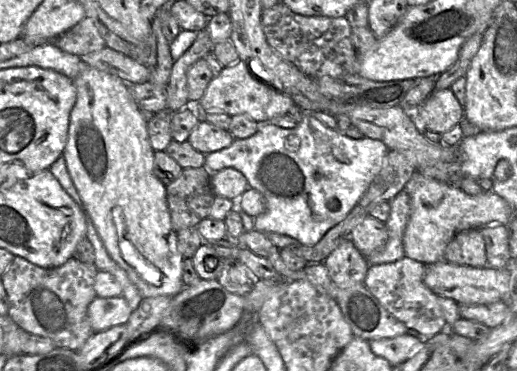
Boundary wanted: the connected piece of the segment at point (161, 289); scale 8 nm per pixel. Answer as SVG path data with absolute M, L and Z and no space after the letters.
M89 66L75 77L73 82L76 88L77 98L70 114L68 138L63 156L66 160L70 177L83 202L84 212L86 216L89 215L91 218L107 253L126 271L130 280L137 287L143 298L175 296L185 287L182 273L184 257L178 250L177 232L173 229L171 224L166 198L166 185L160 181L153 171L155 151L150 144L148 136L148 115L139 108L128 89L128 84L116 75Z

